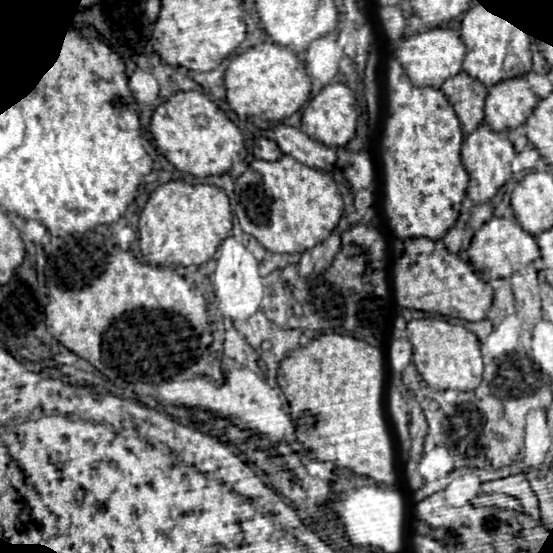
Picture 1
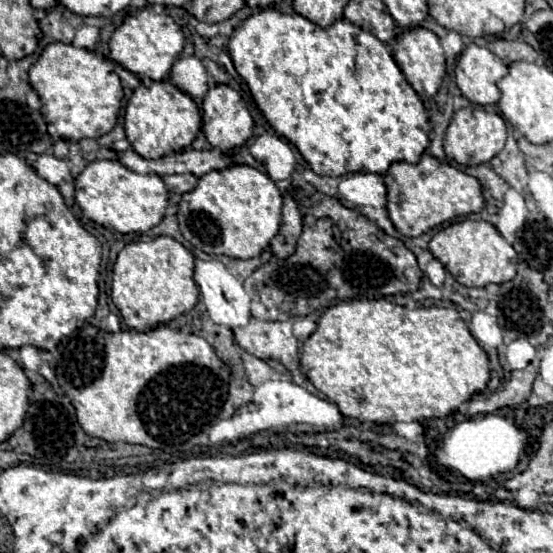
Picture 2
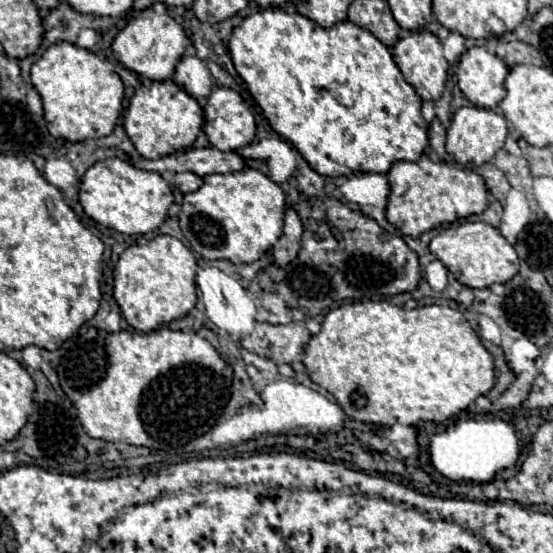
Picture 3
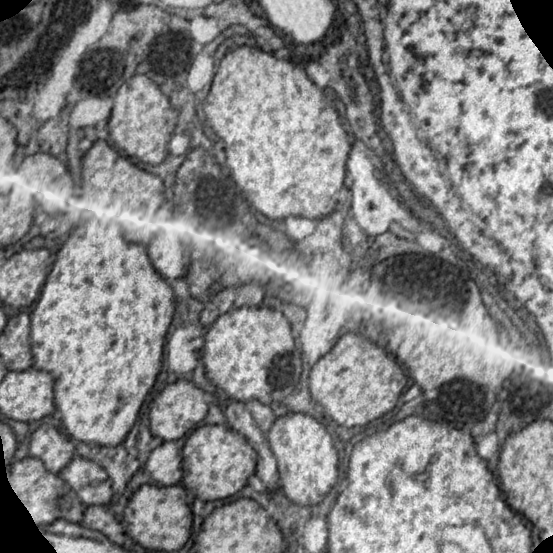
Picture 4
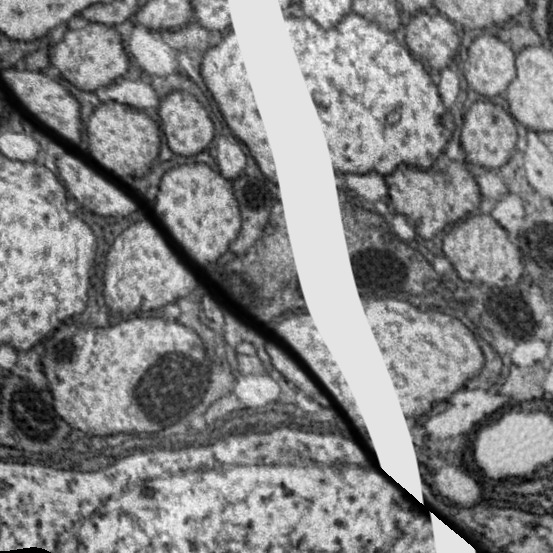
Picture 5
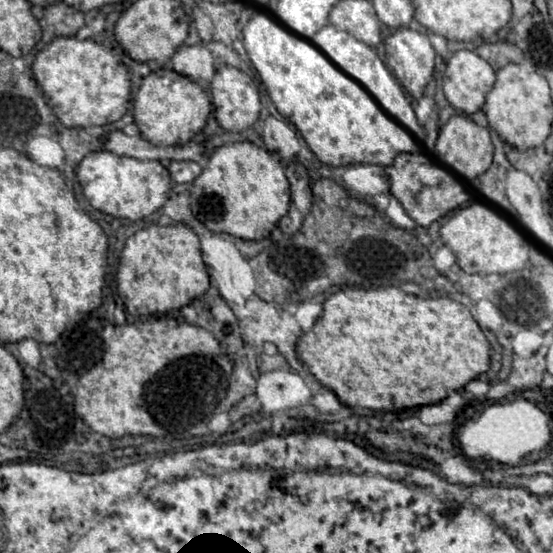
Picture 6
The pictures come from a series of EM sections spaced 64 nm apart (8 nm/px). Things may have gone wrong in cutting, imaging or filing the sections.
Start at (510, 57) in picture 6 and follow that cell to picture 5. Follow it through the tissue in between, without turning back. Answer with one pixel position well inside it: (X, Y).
(519, 37)

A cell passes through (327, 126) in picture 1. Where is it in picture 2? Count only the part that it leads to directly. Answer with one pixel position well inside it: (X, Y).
(227, 121)

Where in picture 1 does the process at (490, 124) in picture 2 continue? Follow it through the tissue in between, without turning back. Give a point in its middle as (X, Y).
(500, 248)

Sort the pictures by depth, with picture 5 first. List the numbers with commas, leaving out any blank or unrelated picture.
5, 6, 4, 2, 3, 1

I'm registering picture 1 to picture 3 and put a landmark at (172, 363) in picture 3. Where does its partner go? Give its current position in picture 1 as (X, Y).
(158, 302)

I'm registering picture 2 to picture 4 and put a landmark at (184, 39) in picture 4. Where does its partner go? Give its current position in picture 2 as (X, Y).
(520, 332)

